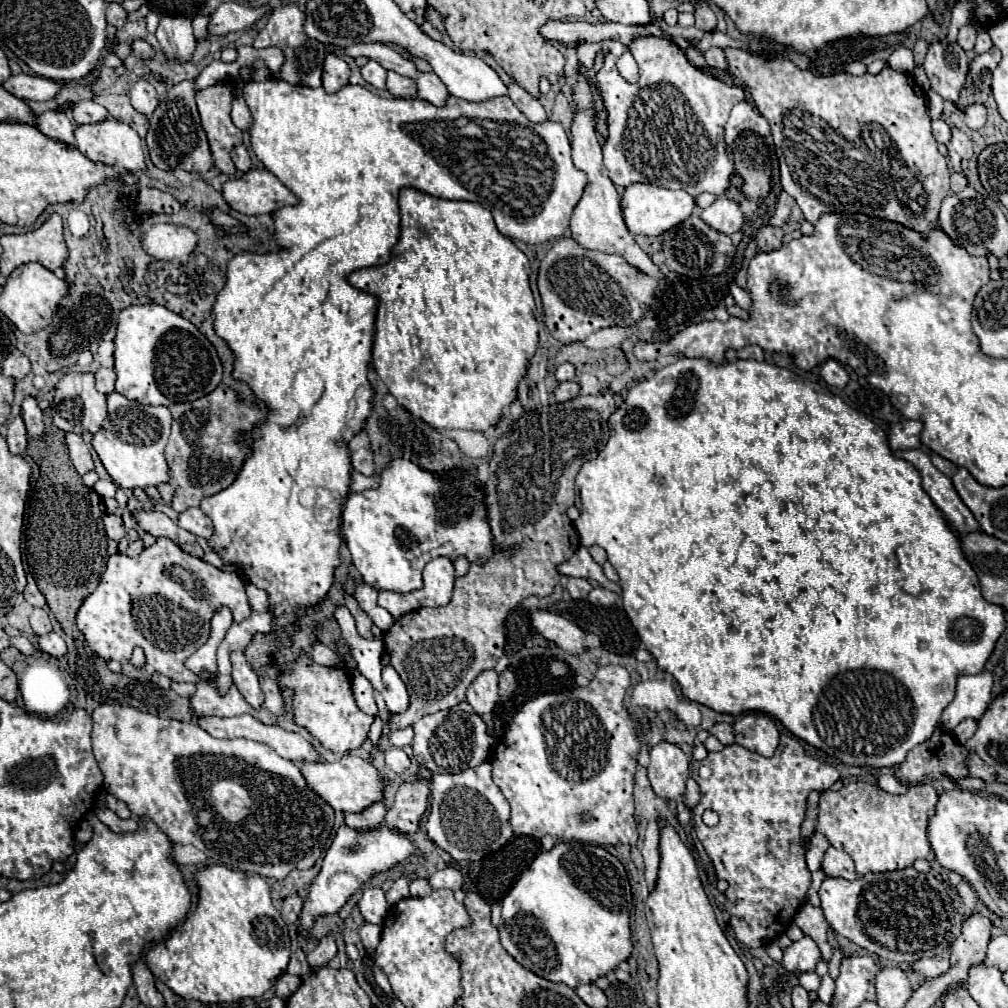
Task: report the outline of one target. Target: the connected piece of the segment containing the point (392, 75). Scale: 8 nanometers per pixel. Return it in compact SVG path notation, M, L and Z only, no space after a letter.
M388 72L388 92L392 96L400 96L400 98L410 98L410 96L416 96L416 82L408 76L402 76L402 74L396 74L396 72Z

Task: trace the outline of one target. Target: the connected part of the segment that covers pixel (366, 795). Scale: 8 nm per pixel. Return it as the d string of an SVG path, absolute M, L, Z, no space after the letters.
M344 756L338 762L302 762L302 776L308 788L318 794L326 804L330 804L336 812L360 812L368 808L372 802L382 800L382 786L386 786L384 776L368 762L358 756Z

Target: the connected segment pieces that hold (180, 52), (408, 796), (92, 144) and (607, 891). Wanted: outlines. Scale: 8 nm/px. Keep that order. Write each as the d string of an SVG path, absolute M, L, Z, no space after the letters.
M160 14L160 26L156 30L156 38L158 38L160 50L170 60L186 62L194 54L196 40L192 34L192 24L184 16Z
M416 776L414 780L404 780L398 786L396 800L386 812L384 824L396 828L404 834L414 834L420 828L420 820L430 804L430 780Z
M106 118L96 124L78 126L74 136L76 136L76 148L94 162L104 162L104 164L114 166L116 170L130 170L130 172L138 172L138 170L146 168L140 136L128 124L124 124L116 118Z
M558 842L552 850L542 852L520 876L514 888L502 900L500 942L510 956L530 972L576 988L580 982L594 982L612 972L632 954L630 940L632 894L626 870L618 858L600 846L582 842Z

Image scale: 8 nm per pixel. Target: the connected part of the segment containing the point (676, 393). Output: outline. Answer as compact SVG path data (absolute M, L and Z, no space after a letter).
M682 358L676 364L660 368L652 378L644 378L642 382L634 384L628 390L628 396L626 396L624 404L610 416L608 426L610 426L608 444L596 456L596 460L588 460L576 476L576 488L578 488L578 496L580 496L580 518L574 522L574 528L580 536L582 546L588 548L590 544L596 544L596 546L602 546L608 552L608 562L614 566L614 570L620 576L624 612L628 614L628 618L630 618L632 626L636 628L636 632L638 632L642 644L646 646L646 650L656 658L658 668L662 672L672 674L674 680L680 684L680 690L682 690L684 698L688 698L692 702L698 702L698 704L704 704L704 706L708 706L716 712L732 714L732 716L740 716L744 712L770 714L776 720L780 720L800 740L824 750L826 754L842 760L844 764L854 764L854 766L894 768L896 764L904 762L906 754L916 744L922 744L924 740L928 740L932 736L944 708L954 700L958 676L960 674L974 674L974 672L984 670L984 664L990 658L990 654L996 646L996 640L1000 638L1000 634L1006 628L1004 626L1004 610L998 608L996 604L988 604L982 598L978 578L976 578L974 570L970 568L970 564L966 562L966 558L962 556L958 538L952 534L952 530L944 522L942 512L932 504L928 494L922 490L922 484L920 484L922 480L920 480L918 470L910 462L892 456L892 452L888 448L888 442L886 442L886 432L878 424L874 424L866 416L858 414L854 408L844 404L842 398L834 396L828 388L820 386L818 382L802 380L792 370L780 368L776 364L756 362L756 360L732 360L732 362L714 364L706 358Z

